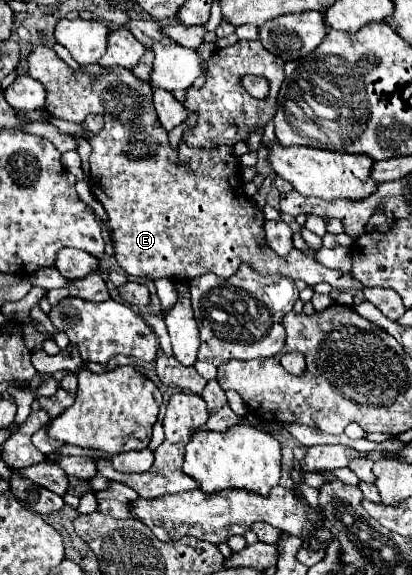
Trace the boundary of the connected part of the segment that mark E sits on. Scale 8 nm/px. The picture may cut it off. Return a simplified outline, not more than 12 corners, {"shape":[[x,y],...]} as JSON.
{"shape":[[29,53],[45,111],[87,135],[89,187],[133,277],[241,263],[361,289],[265,239],[233,147],[169,145],[125,67]]}

